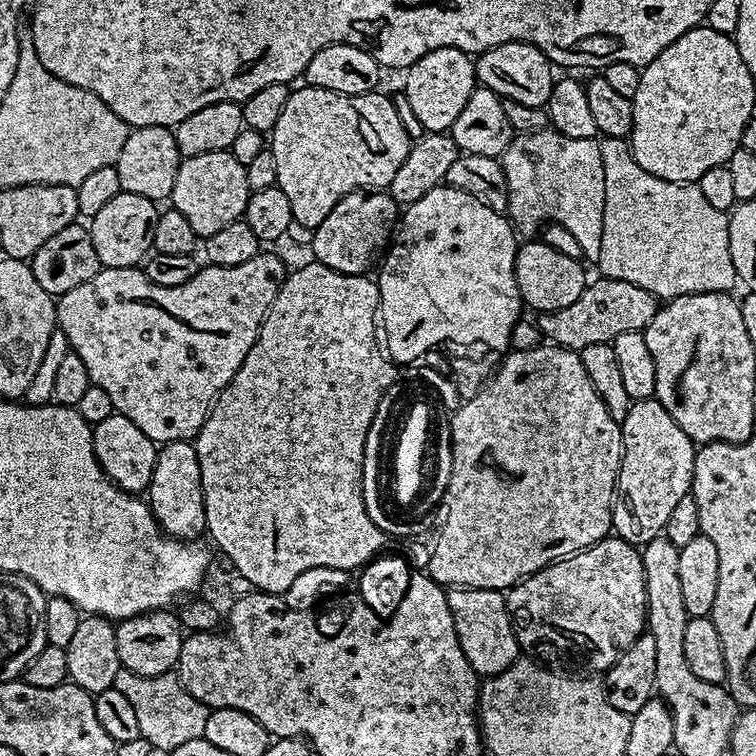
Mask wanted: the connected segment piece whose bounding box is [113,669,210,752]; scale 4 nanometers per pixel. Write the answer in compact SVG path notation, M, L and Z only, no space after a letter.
M120 669L113 687L133 703L140 735L150 742L153 749L170 752L186 740L203 737L210 710L185 690L177 675L144 676Z

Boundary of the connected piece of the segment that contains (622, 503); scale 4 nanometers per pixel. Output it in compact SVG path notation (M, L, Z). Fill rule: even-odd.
M655 398L635 401L620 425L620 433L624 452L620 455L620 478L612 501L612 532L628 544L643 546L663 533L676 503L691 493L697 445Z

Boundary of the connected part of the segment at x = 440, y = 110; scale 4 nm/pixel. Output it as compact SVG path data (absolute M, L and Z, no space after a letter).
M439 48L427 52L403 76L402 91L425 132L448 132L454 126L454 118L462 114L462 106L466 106L470 94L478 86L473 57L457 48Z

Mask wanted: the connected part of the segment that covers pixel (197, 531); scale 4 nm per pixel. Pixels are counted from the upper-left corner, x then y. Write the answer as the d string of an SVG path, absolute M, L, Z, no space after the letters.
M171 440L157 451L146 499L165 536L192 542L205 535L208 523L202 490L202 466L198 462L195 443Z

